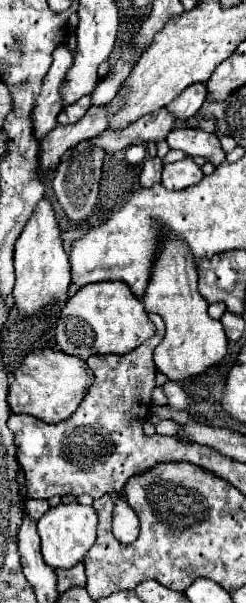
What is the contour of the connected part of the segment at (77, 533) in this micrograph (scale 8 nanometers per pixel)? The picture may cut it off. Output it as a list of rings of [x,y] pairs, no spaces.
[[[76,501],[70,505],[60,503],[58,507],[50,507],[48,513],[44,513],[44,517],[38,521],[38,535],[42,539],[42,557],[46,565],[52,569],[70,569],[80,563],[90,545],[96,541],[96,525],[98,515],[94,507],[86,507]]]

